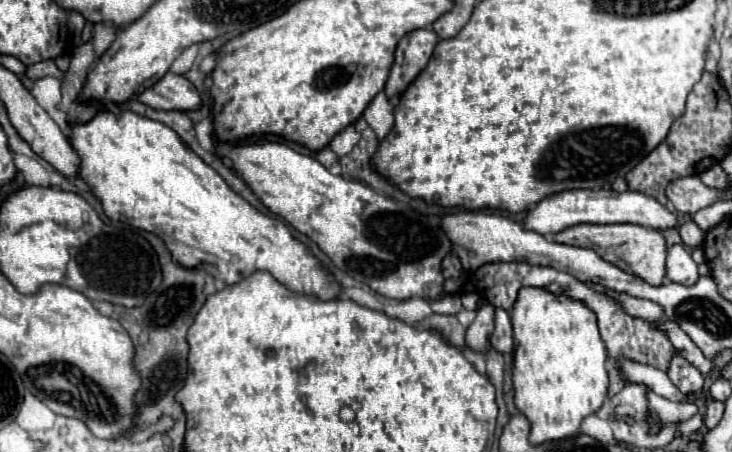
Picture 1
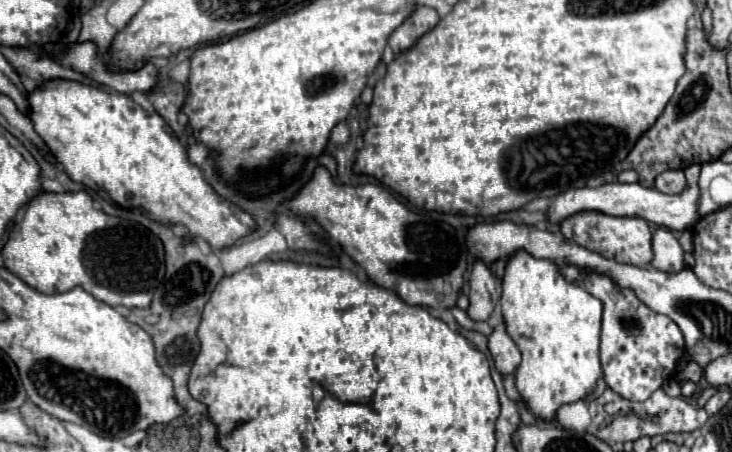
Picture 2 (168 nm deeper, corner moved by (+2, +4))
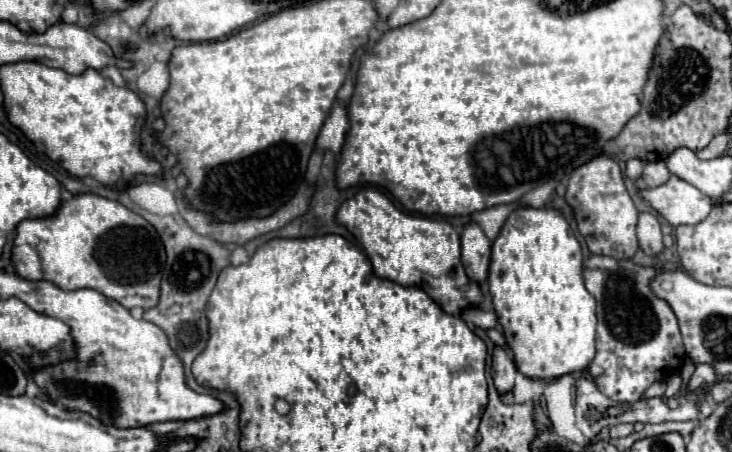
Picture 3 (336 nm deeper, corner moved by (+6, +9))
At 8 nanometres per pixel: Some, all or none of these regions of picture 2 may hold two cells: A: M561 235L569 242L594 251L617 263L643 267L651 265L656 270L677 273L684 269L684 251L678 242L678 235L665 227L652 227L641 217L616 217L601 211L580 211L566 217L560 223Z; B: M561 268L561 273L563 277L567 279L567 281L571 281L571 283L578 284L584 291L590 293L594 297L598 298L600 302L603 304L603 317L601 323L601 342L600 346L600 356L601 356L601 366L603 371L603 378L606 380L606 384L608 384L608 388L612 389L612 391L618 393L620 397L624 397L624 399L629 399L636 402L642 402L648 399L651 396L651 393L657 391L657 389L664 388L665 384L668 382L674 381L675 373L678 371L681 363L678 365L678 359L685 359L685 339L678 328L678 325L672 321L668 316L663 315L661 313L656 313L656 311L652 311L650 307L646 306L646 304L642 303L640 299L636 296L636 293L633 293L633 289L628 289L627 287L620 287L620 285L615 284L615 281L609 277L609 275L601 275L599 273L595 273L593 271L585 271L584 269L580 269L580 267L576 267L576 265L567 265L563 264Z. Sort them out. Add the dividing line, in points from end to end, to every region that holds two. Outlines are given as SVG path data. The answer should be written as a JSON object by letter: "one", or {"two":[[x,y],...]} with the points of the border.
{"A":{"two":[[653,229],[650,240],[652,255],[649,264]]},"B":"one"}

